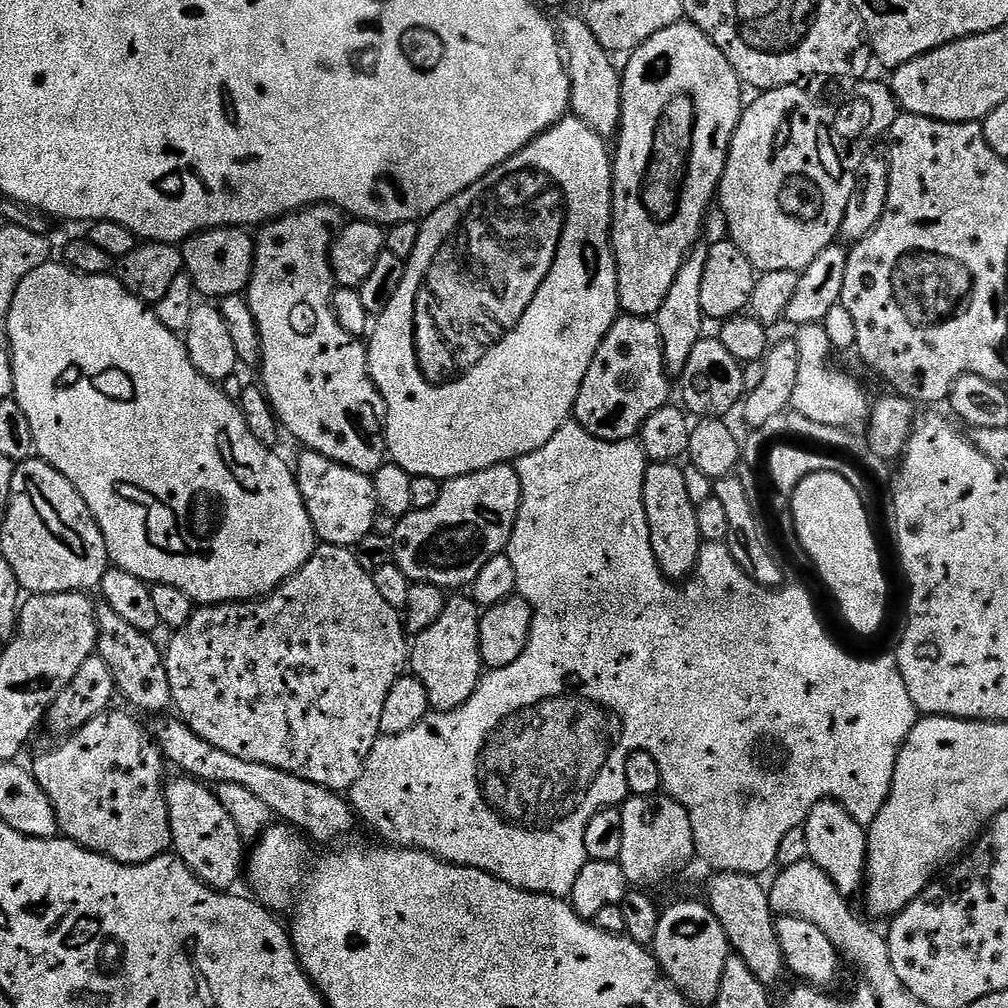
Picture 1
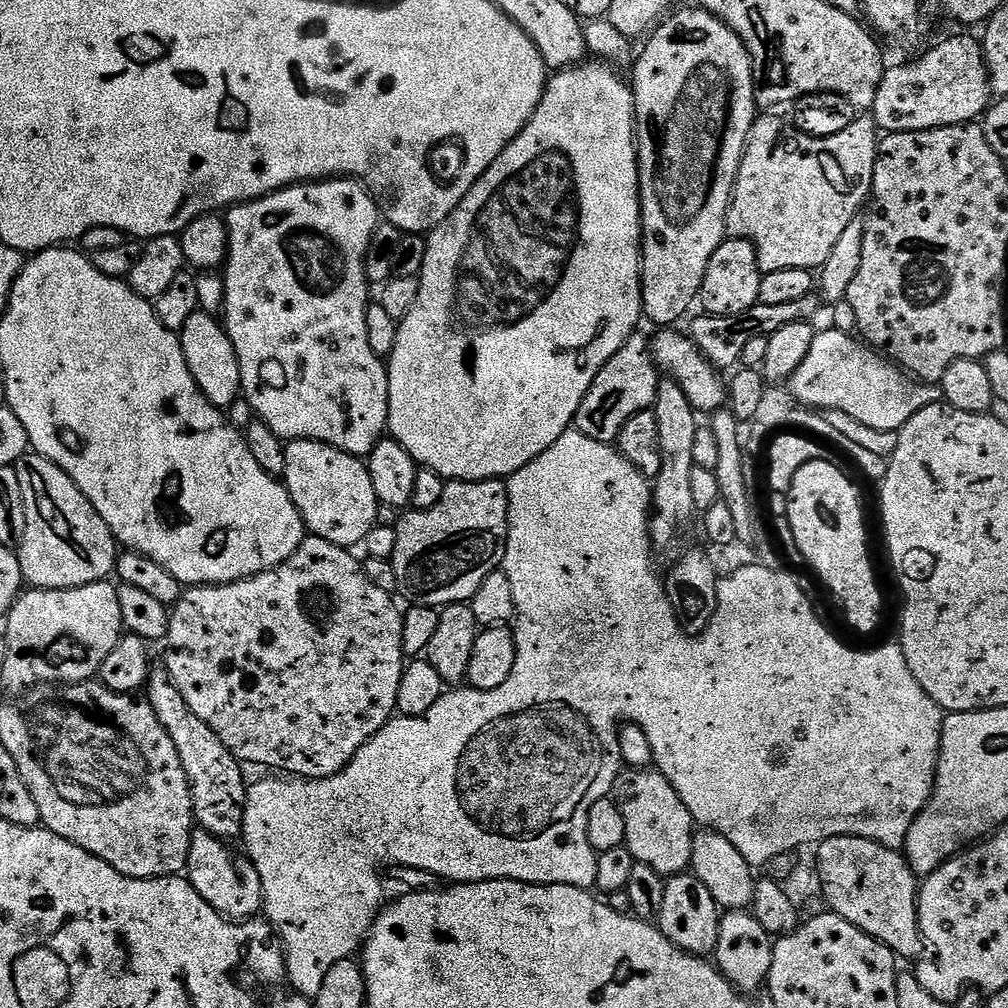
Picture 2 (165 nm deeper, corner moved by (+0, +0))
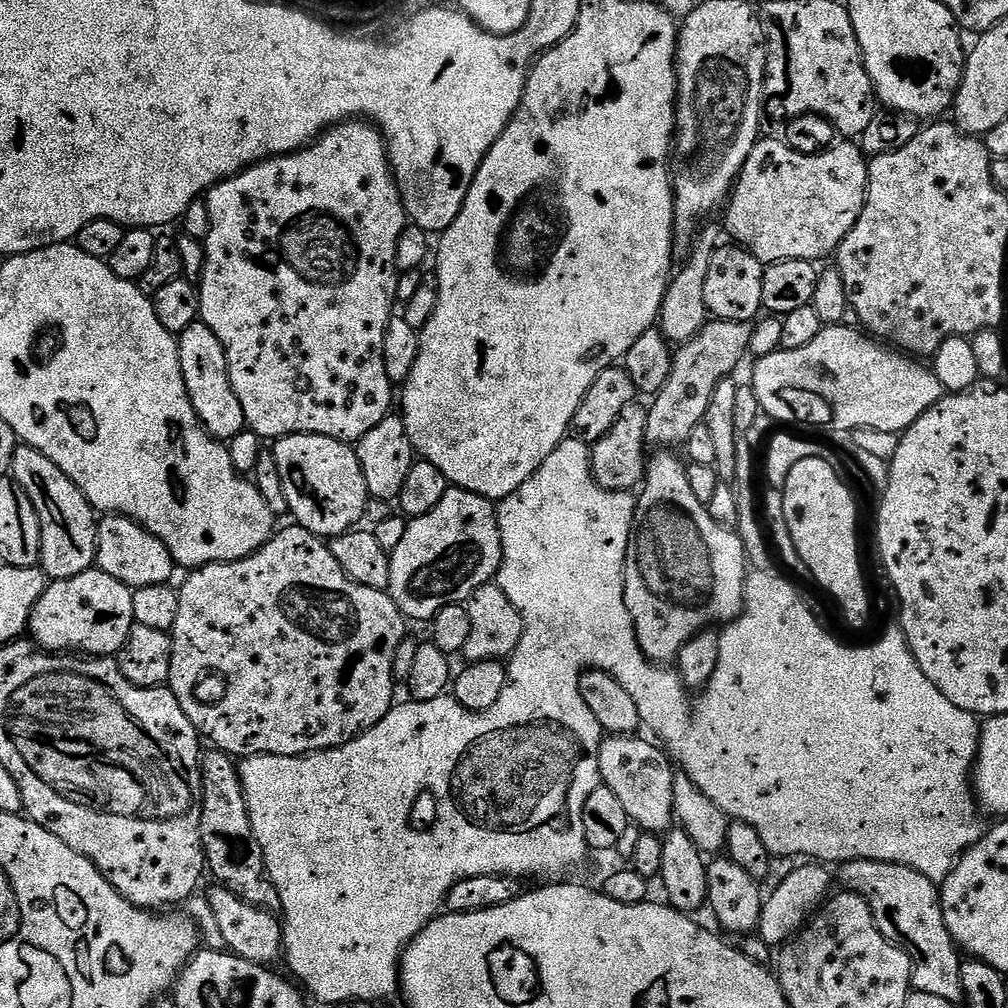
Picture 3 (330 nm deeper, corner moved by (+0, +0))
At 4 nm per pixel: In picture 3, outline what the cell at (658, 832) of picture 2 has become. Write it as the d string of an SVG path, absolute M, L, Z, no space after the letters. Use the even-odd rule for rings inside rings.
M633 734L601 739L598 754L600 778L603 787L611 790L618 797L618 802L622 802L629 821L635 824L641 833L664 834L673 827L676 815L674 778L677 773L669 753L663 747L657 746L651 739L648 741L639 740L640 738Z

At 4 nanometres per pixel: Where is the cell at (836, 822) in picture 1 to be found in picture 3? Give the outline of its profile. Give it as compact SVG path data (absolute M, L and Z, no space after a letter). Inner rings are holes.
M855 860L839 865L838 880L844 883L841 885L847 891L858 893L868 903L878 930L908 955L912 963L913 989L959 1005L964 999L960 973L962 953L952 941L950 930L946 930L937 881L926 878L926 874L918 874L918 870L910 866L873 860Z

